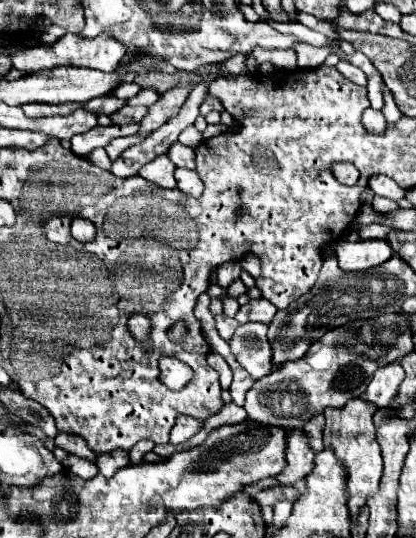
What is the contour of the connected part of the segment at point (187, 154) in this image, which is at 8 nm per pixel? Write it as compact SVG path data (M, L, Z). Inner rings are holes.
M172 143L170 151L166 153L170 157L170 161L176 165L176 167L186 167L186 169L196 169L196 161L194 161L194 149L192 147L186 147L182 143Z

